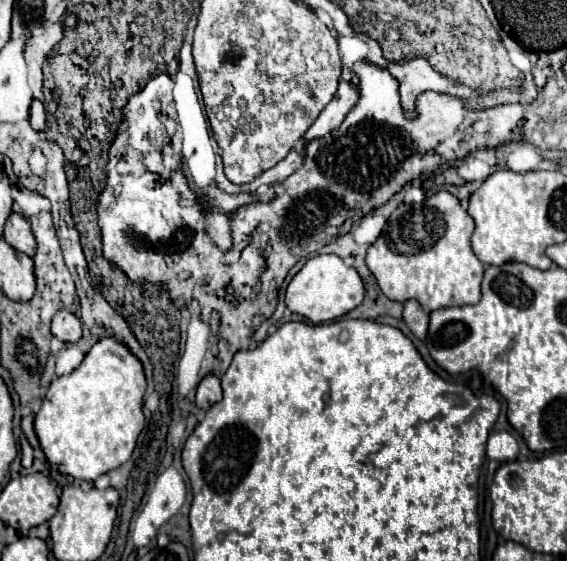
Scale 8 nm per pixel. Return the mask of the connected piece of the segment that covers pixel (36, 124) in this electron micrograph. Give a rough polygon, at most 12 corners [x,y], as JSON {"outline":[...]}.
{"outline":[[33,99],[29,121],[35,131],[45,129],[45,109],[39,99]]}

